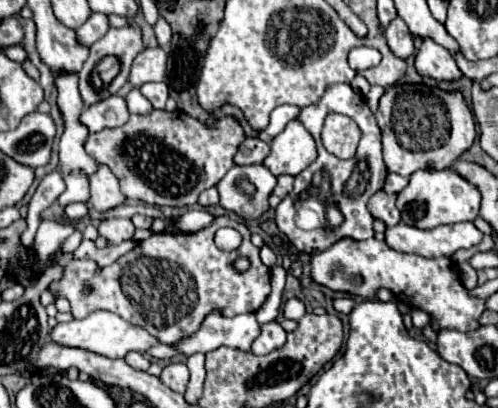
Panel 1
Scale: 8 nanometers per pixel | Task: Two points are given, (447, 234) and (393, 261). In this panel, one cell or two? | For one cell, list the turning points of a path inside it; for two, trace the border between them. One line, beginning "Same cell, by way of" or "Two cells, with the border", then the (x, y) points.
Two cells, with the border (381, 238), (390, 249), (400, 253), (421, 255), (423, 258), (428, 259), (451, 257)

